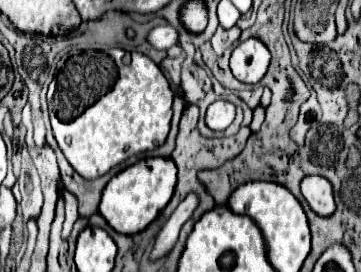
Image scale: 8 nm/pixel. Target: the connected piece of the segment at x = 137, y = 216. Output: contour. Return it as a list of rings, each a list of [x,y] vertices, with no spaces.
[[[164,157],[144,159],[110,179],[100,201],[100,215],[108,221],[108,225],[114,231],[122,235],[134,235],[138,231],[144,231],[172,199],[174,185],[176,185],[176,165],[172,159]]]

